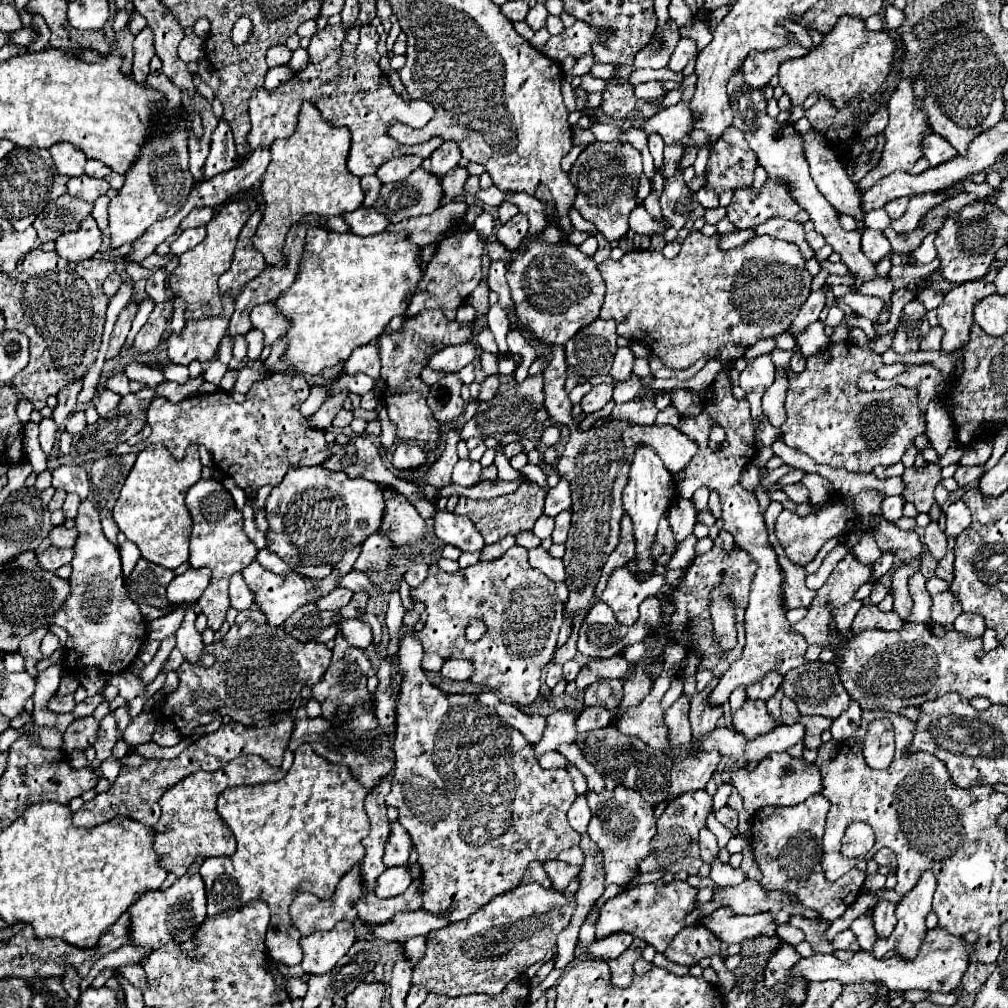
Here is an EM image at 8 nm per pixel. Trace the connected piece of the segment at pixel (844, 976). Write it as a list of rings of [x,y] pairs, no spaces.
[[[932,929],[928,931],[922,949],[914,959],[902,959],[902,957],[892,957],[892,959],[874,959],[868,951],[862,949],[862,955],[854,955],[846,963],[837,963],[837,958],[832,954],[817,953],[808,958],[802,958],[792,973],[808,979],[808,981],[826,981],[836,979],[842,983],[856,983],[856,981],[880,981],[888,989],[894,991],[906,991],[906,989],[922,989],[922,991],[940,991],[940,993],[952,993],[962,975],[964,969],[968,967],[968,951],[972,945],[964,943],[962,939],[950,937],[944,929]]]

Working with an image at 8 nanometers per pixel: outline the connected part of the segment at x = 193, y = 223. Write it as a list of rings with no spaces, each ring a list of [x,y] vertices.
[[[196,209],[192,211],[188,217],[184,217],[184,221],[180,223],[180,229],[188,229],[188,227],[202,227],[206,225],[214,215],[214,209]]]

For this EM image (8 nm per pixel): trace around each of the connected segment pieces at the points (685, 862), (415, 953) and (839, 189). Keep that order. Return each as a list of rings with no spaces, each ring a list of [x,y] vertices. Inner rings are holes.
[[[686,791],[684,795],[676,797],[672,805],[666,807],[664,815],[656,821],[658,831],[656,837],[652,837],[652,849],[650,855],[640,861],[640,871],[664,871],[664,873],[680,873],[686,871],[690,875],[696,875],[700,865],[704,863],[700,859],[698,851],[698,831],[706,827],[706,817],[712,813],[712,797],[706,791]]]
[[[414,937],[414,939],[408,939],[408,941],[406,941],[406,947],[404,947],[406,955],[410,955],[408,959],[410,959],[414,965],[422,959],[424,949],[426,949],[426,939],[424,939],[424,937]]]
[[[802,117],[800,121],[796,121],[796,131],[800,131],[802,137],[804,137],[806,159],[808,159],[808,165],[810,165],[812,179],[814,179],[816,187],[820,189],[820,193],[828,199],[830,205],[834,205],[834,209],[836,209],[838,213],[846,213],[846,215],[854,217],[854,219],[860,223],[860,221],[864,219],[864,215],[866,215],[864,209],[862,209],[862,205],[860,205],[860,195],[862,195],[862,193],[860,193],[858,187],[848,179],[842,161],[832,153],[832,149],[826,147],[826,143],[824,143],[822,137],[816,137],[816,135],[814,135],[814,129],[812,129],[812,125],[808,123],[806,117]]]

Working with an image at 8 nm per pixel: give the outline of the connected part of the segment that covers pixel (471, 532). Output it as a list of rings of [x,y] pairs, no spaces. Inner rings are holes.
[[[438,511],[434,517],[434,531],[444,543],[454,545],[462,551],[480,551],[484,547],[480,531],[464,515]]]

